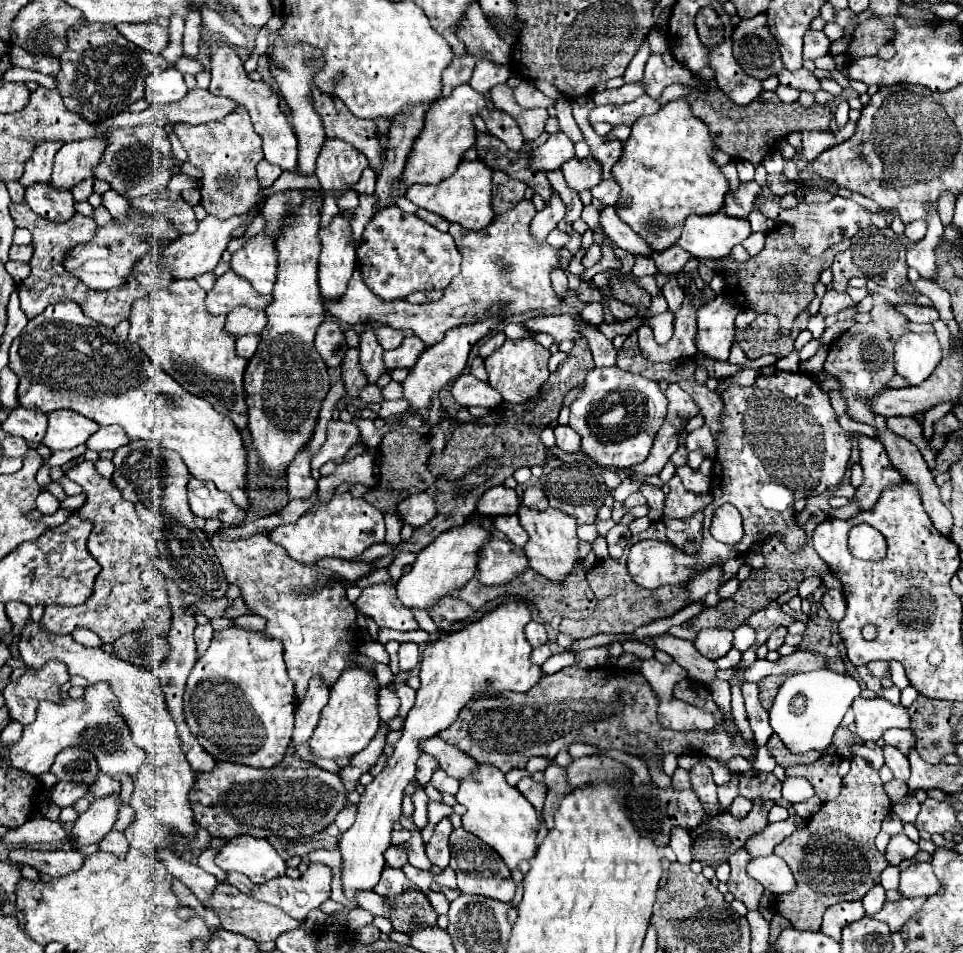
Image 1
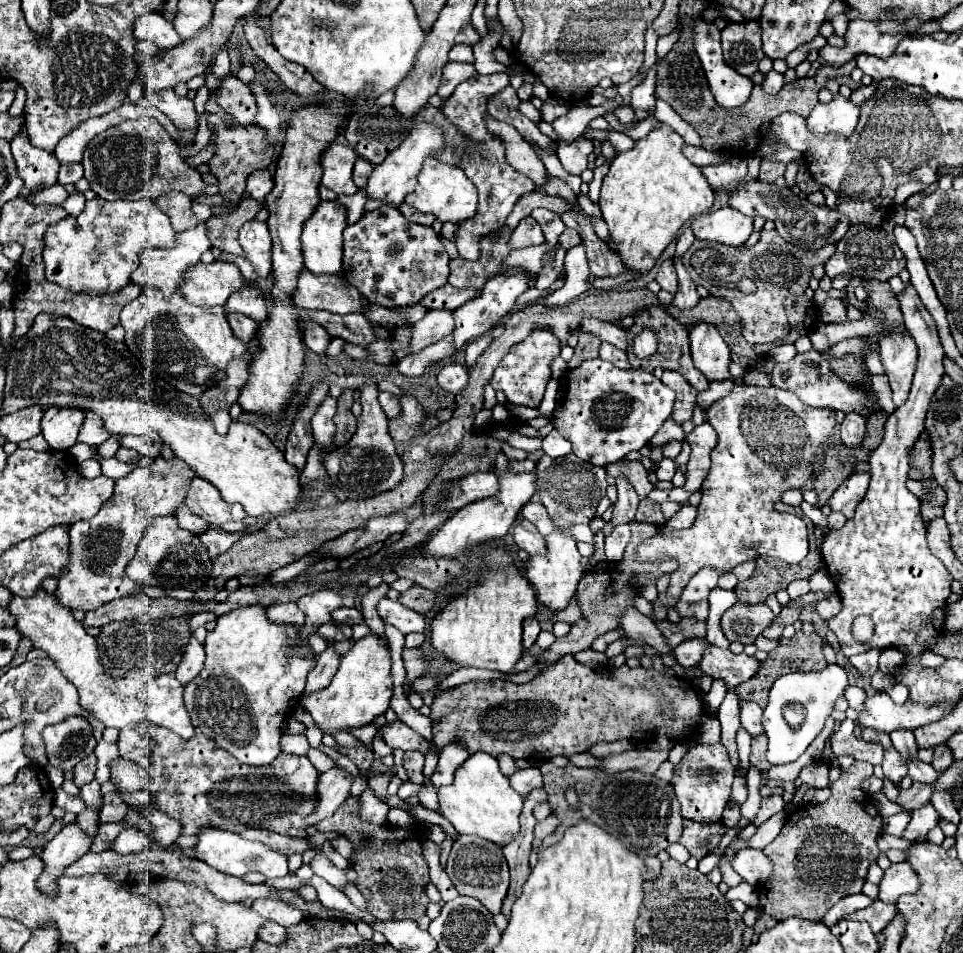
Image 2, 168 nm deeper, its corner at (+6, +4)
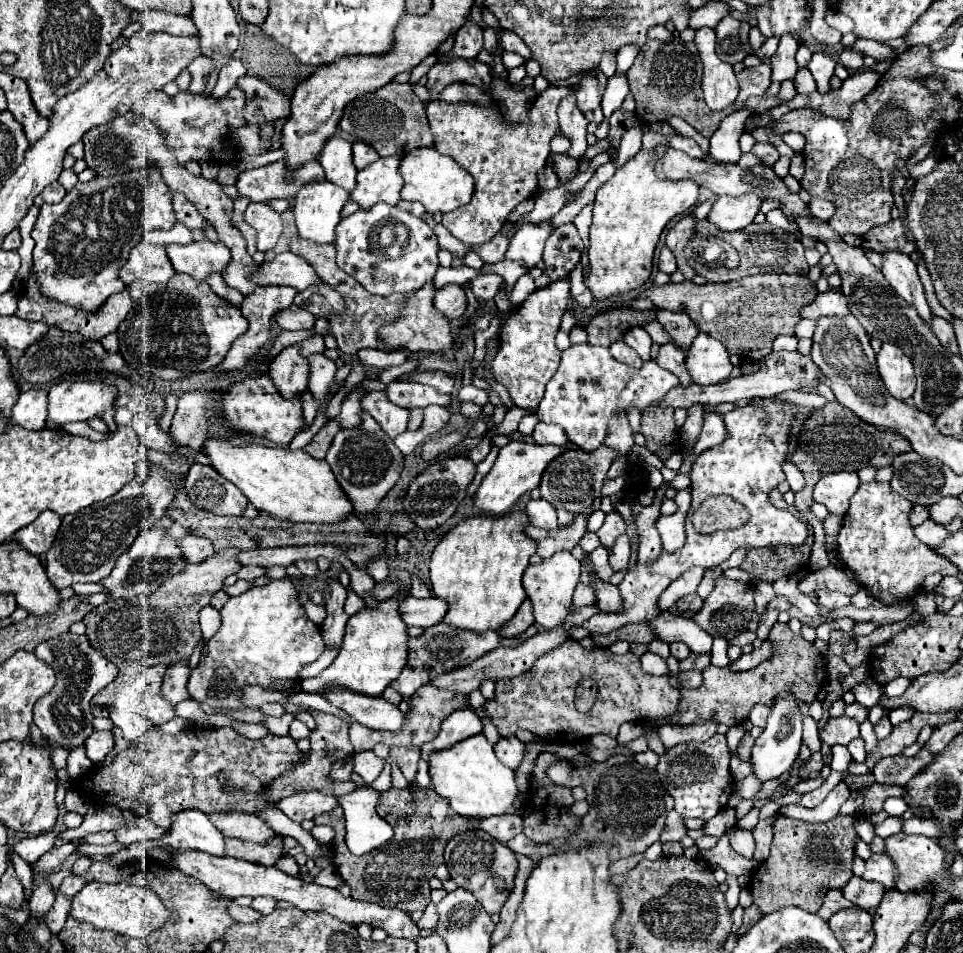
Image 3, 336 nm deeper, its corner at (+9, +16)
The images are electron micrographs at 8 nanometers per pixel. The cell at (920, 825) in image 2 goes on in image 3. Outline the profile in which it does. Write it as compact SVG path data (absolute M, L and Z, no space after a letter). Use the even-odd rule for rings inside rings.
M887 818L883 820L881 824L875 826L875 834L881 836L881 838L887 838L887 836L893 836L893 834L899 834L903 830L903 818Z

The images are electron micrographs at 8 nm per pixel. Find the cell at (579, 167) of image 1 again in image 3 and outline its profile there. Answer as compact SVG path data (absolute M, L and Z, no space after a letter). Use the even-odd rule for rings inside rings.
M571 92L567 98L561 100L559 104L559 110L557 110L557 116L559 116L559 128L561 132L569 138L571 142L571 148L569 148L569 156L573 158L581 158L587 150L587 120L583 116L583 112L575 106L575 94Z

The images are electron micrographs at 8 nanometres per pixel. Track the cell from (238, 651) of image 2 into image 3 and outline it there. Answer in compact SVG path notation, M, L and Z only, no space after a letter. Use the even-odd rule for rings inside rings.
M287 578L273 580L267 586L257 586L257 588L243 592L241 596L229 598L219 612L221 612L221 628L207 642L207 654L205 654L205 658L201 658L197 668L191 672L191 678L187 684L189 696L215 714L225 712L229 716L231 712L241 710L243 708L241 688L247 684L257 684L257 686L263 686L265 690L273 692L275 682L297 680L299 670L305 664L315 662L321 656L321 652L325 650L323 638L319 634L319 626L307 618L303 606L297 602L295 586Z

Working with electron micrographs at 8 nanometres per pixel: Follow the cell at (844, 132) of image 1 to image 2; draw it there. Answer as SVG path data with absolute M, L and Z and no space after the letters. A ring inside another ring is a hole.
M834 96L830 104L818 102L808 116L808 130L812 134L840 134L850 136L858 124L858 106L850 98Z

